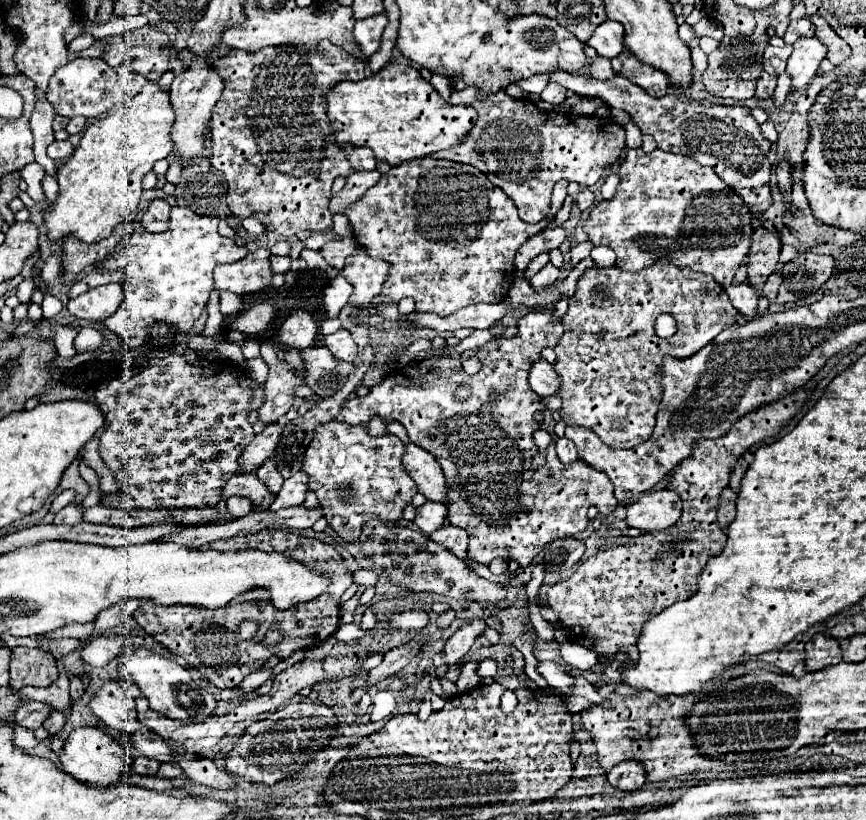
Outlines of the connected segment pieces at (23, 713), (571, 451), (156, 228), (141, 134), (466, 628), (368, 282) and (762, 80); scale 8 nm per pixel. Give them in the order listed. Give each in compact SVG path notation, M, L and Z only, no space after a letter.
M27 701L27 703L21 703L19 709L15 711L15 723L33 731L43 725L43 721L47 719L47 713L51 711L55 711L53 705L47 705L41 701Z
M567 437L557 439L557 457L561 459L561 463L573 463L573 461L577 461L575 443L569 441Z
M153 199L141 219L141 227L151 233L161 233L169 227L169 213L171 213L171 205L167 201Z
M149 81L139 95L127 103L115 107L105 117L95 119L83 133L77 149L65 165L57 169L59 197L45 211L47 235L53 241L63 239L69 233L75 233L85 243L97 243L111 235L113 227L119 221L126 221L129 215L136 212L141 199L141 179L151 171L157 159L163 159L171 153L173 143L169 139L169 129L175 121L175 113L169 103L169 91L165 91L157 81Z
M471 619L467 623L463 623L445 643L445 663L459 663L463 659L463 655L469 651L469 647L473 645L473 641L483 633L485 629L485 619Z
M357 245L355 251L347 257L345 269L341 271L355 287L349 301L359 307L371 305L371 299L381 291L389 269L391 263L383 263L383 259L371 259L371 255L367 255L367 251Z
M763 73L763 75L759 77L759 83L757 83L757 97L761 97L761 99L771 97L773 91L775 91L775 85L777 85L777 75Z

